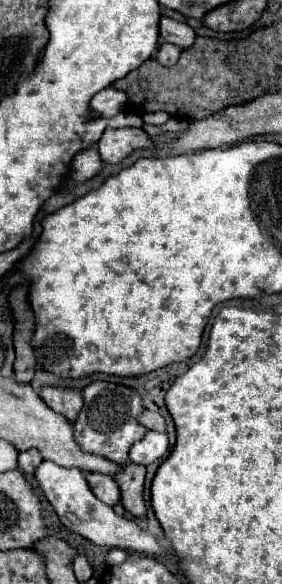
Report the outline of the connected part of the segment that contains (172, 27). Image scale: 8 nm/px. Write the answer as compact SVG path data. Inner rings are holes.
M161 17L161 41L173 43L179 49L189 49L195 43L195 31L187 23L173 21L169 17Z

